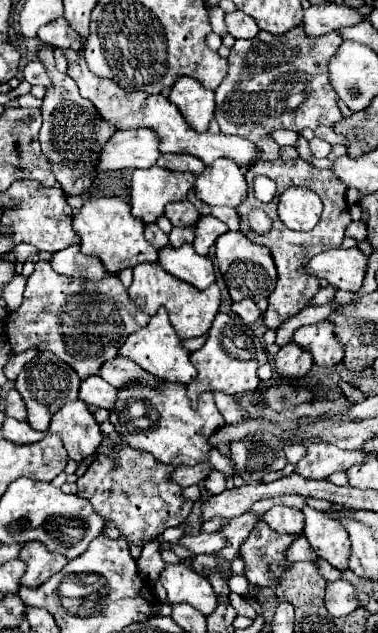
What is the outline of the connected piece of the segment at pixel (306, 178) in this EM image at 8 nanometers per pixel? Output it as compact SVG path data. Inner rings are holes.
M280 158L274 161L260 160L260 162L256 162L254 166L248 168L248 172L246 172L246 182L248 186L248 198L236 208L238 214L240 214L240 222L242 222L242 230L240 230L240 232L242 232L246 238L250 238L252 242L270 248L272 258L274 258L274 262L276 262L276 268L278 268L278 284L276 284L272 296L268 298L268 308L266 308L266 312L264 312L264 324L266 324L270 330L278 330L282 322L286 322L288 318L296 316L300 310L304 310L306 306L310 306L310 304L312 304L312 298L314 298L316 292L320 290L320 280L318 280L316 276L310 276L310 274L304 270L306 264L308 264L316 254L320 254L320 252L326 252L326 250L330 250L330 248L340 248L340 244L342 244L342 240L344 240L344 230L346 230L346 226L352 222L352 220L350 220L350 214L348 214L348 202L346 202L346 184L342 184L342 182L334 176L334 172L330 172L329 169L314 168L312 164L304 162L302 158L296 160L294 164L284 162L284 160L280 160ZM256 176L268 176L268 178L272 178L272 180L276 182L278 192L276 192L276 198L274 198L272 202L264 204L264 202L256 200L254 190L252 190L252 182L254 182ZM290 186L306 186L306 188L314 190L314 192L320 196L322 204L324 204L324 212L322 212L322 216L320 216L320 222L312 228L312 232L294 232L294 230L288 230L288 228L280 222L280 218L276 216L278 198L280 198L280 194L282 194L286 188L290 188ZM252 208L260 208L260 210L264 210L264 212L268 214L268 218L272 220L270 232L266 232L266 234L256 234L256 232L252 232L252 228L248 226L248 212L250 212Z

